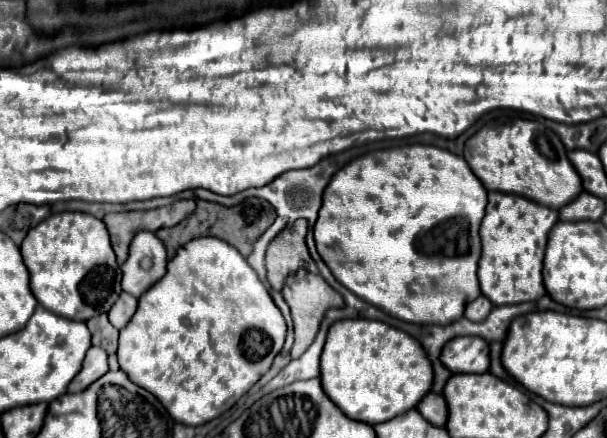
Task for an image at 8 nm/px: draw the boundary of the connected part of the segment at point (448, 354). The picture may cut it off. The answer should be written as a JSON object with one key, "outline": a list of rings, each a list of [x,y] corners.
{"outline":[[[456,337],[440,355],[440,361],[452,373],[484,373],[490,367],[490,347],[480,337]]]}

